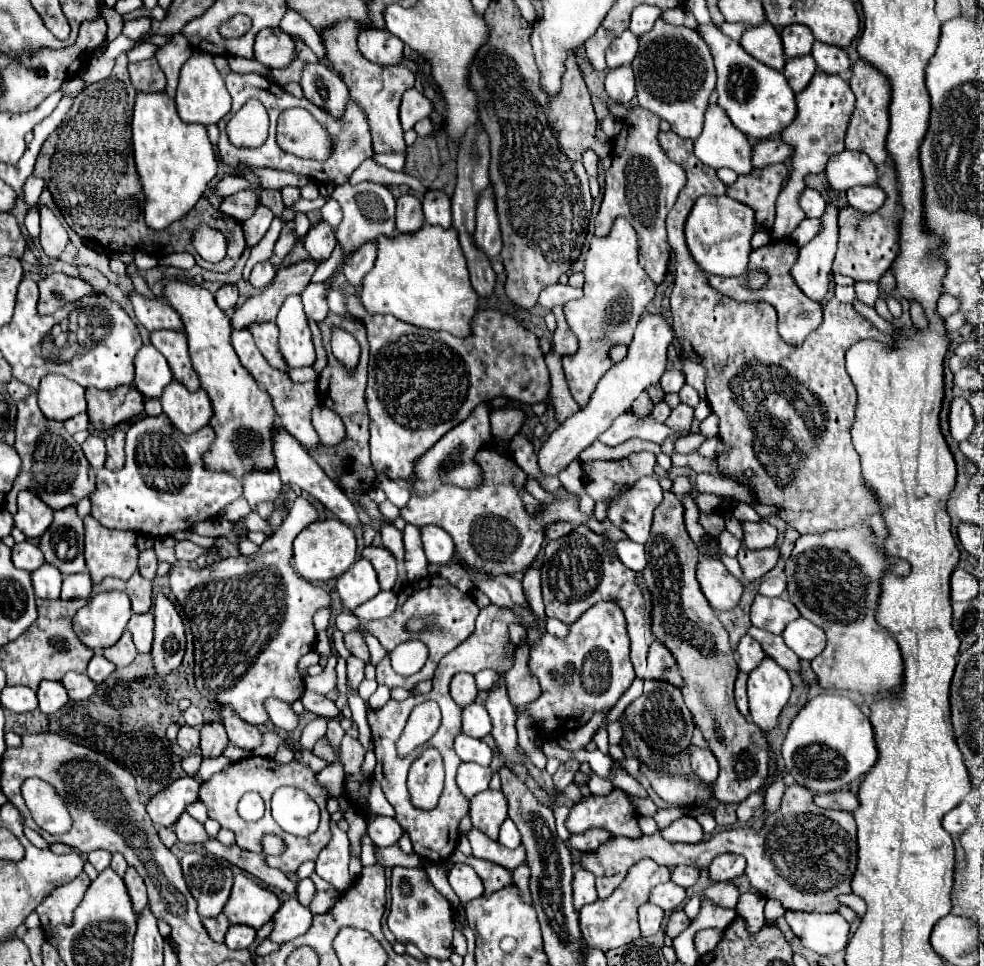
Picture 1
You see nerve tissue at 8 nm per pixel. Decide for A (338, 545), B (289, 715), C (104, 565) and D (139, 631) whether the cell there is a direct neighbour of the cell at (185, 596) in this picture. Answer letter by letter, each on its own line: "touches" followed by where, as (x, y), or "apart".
A: touches (292, 555)
B: touches (277, 699)
C: apart
D: apart

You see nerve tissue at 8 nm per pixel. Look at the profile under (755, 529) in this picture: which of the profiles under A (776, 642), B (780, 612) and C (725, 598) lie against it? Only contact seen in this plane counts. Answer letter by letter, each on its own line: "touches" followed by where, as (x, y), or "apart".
A: apart
B: apart
C: apart

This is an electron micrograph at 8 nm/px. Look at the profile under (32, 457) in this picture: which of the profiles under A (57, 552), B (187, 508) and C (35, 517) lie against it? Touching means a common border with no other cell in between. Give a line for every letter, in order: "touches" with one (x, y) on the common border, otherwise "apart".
A: touches (65, 507)
B: touches (94, 485)
C: touches (38, 497)

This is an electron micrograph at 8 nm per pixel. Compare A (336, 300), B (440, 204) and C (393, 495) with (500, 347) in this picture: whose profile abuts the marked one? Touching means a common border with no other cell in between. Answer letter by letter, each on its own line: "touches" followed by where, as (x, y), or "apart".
A: touches (344, 303)
B: apart
C: touches (389, 477)

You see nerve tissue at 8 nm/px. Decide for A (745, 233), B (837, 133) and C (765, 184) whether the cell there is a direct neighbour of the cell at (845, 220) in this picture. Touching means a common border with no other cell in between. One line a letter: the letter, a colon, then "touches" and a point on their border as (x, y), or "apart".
A: apart
B: apart
C: apart

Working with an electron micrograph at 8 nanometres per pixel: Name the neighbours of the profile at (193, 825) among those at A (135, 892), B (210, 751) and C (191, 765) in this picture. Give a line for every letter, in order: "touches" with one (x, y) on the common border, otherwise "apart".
A: apart
B: apart
C: apart

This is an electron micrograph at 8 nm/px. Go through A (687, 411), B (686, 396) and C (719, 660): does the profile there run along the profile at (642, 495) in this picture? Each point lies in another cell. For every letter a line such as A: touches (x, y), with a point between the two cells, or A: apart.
A: apart
B: apart
C: touches (653, 517)

